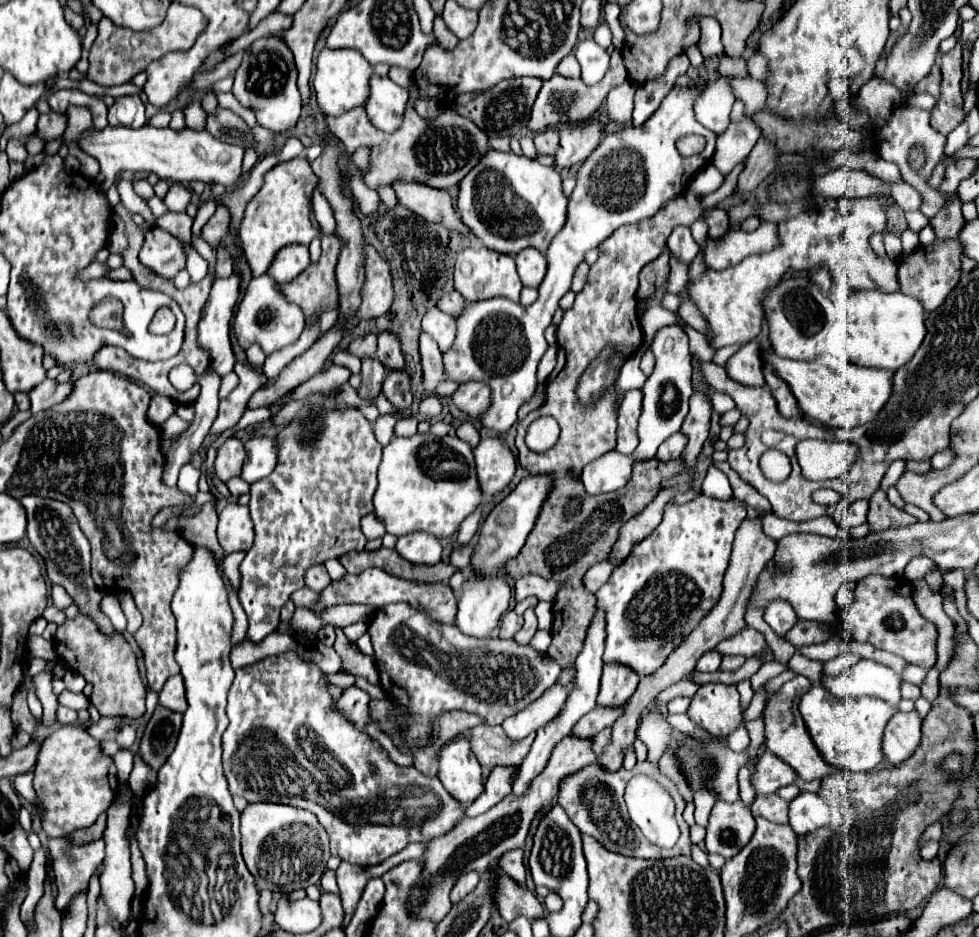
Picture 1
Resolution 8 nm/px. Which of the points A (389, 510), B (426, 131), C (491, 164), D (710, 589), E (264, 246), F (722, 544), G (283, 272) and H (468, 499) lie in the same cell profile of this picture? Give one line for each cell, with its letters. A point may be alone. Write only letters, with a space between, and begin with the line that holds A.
A H
B
C
D F
E
G

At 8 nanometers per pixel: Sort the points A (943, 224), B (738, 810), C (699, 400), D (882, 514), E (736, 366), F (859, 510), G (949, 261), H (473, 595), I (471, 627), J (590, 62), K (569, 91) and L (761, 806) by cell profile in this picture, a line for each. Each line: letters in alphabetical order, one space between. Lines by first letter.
A
B
C
D
E
F
G
H I
J
K
L

